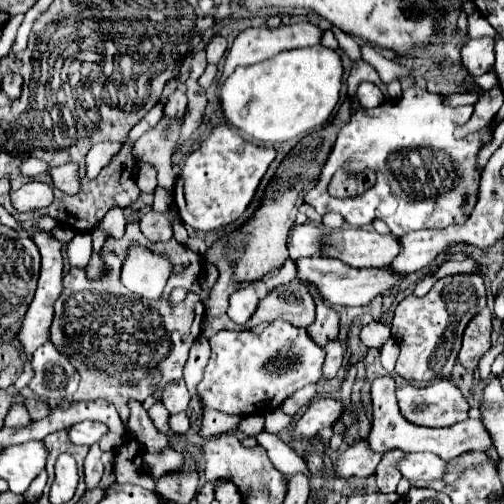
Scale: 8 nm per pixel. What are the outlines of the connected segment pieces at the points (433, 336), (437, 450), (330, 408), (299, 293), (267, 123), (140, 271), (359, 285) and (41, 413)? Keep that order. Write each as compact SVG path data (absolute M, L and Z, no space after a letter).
M455 273L439 279L425 297L407 295L395 309L391 323L393 339L399 341L401 355L395 371L409 383L425 385L447 379L461 349L461 337L469 321L485 307L487 291L483 279L465 279L465 273Z
M381 375L371 385L371 399L373 399L373 419L371 419L371 431L367 435L367 443L375 453L387 453L391 449L399 449L405 453L411 451L429 451L441 457L443 461L455 459L461 453L467 451L487 451L493 441L491 435L485 431L481 419L467 419L459 425L451 425L445 429L431 429L431 427L419 427L405 421L405 417L399 415L399 407L395 401L395 385L397 381L391 375Z
M321 397L309 401L305 413L295 421L295 427L289 431L291 439L305 439L319 433L323 427L331 427L343 413L343 405L333 397Z
M291 281L289 285L279 285L265 299L259 301L259 307L245 329L251 329L259 323L271 323L275 319L285 319L295 327L309 327L315 321L315 301L307 285Z
M323 45L289 49L257 65L235 69L233 75L229 75L221 87L221 111L227 123L245 133L249 139L261 143L283 143L295 139L305 131L323 127L329 121L331 111L339 101L341 75L343 75L343 63L333 49L327 49Z
M133 245L123 263L121 281L135 295L157 301L161 299L169 275L171 263L165 257L139 245Z
M301 257L295 259L297 279L315 285L319 295L331 305L367 305L377 293L387 293L399 285L399 275L387 269L355 269L337 259L327 257Z
M27 399L27 409L31 413L31 419L41 419L41 417L47 417L49 413L49 407L37 399Z

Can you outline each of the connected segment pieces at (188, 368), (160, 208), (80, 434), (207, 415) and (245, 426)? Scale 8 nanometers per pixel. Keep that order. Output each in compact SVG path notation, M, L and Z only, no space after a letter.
M201 335L195 339L193 347L191 347L191 353L189 353L189 359L185 363L185 377L183 381L187 383L187 389L189 393L193 395L193 399L199 401L199 393L197 393L197 383L201 381L203 377L203 369L209 361L209 355L211 355L211 347L209 347L209 341Z
M158 186L155 190L152 210L158 213L164 213L168 210L169 206L173 203L173 194L168 192L162 187Z
M81 421L81 423L71 425L67 429L67 435L75 445L93 445L99 441L99 437L105 431L107 431L107 427L99 421Z
M203 409L203 425L199 435L201 437L215 437L221 433L231 433L233 427L237 425L237 421L241 421L243 417L239 415L229 415L213 409Z
M251 415L251 417L243 419L239 425L239 431L243 431L249 437L255 437L261 429L263 429L263 417L261 415Z

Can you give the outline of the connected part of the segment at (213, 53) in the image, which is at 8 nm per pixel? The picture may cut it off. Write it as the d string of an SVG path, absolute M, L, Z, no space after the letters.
M213 35L211 41L209 41L209 45L207 45L207 61L213 63L213 65L217 65L219 59L223 57L225 49L227 49L227 39L221 37L221 35Z

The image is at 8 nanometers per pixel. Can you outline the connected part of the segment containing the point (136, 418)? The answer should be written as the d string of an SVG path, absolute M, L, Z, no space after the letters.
M131 401L129 405L131 405L131 419L129 419L127 431L143 445L145 451L149 451L149 453L161 453L169 445L167 437L157 433L157 429L151 425L151 419L149 419L149 415L143 409L141 403Z

